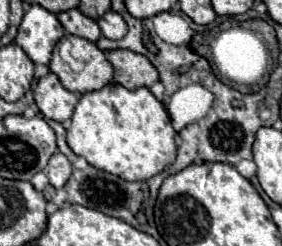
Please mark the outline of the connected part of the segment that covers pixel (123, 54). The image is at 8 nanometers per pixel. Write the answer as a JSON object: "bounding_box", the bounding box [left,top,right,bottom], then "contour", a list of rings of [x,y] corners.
{"bounding_box":[106,50,158,90],"contour":[[[110,50],[106,52],[106,58],[114,66],[114,82],[128,90],[136,90],[140,86],[150,88],[158,82],[158,70],[142,54],[130,50]]]}

